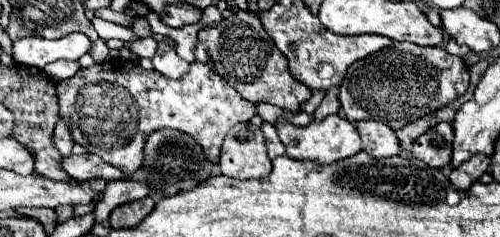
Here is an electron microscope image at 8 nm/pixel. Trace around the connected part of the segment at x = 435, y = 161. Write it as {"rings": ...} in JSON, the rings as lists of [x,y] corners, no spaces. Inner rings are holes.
{"rings":[[[440,122],[414,142],[412,154],[430,168],[446,168],[452,158],[452,142],[454,134],[450,124]]]}

